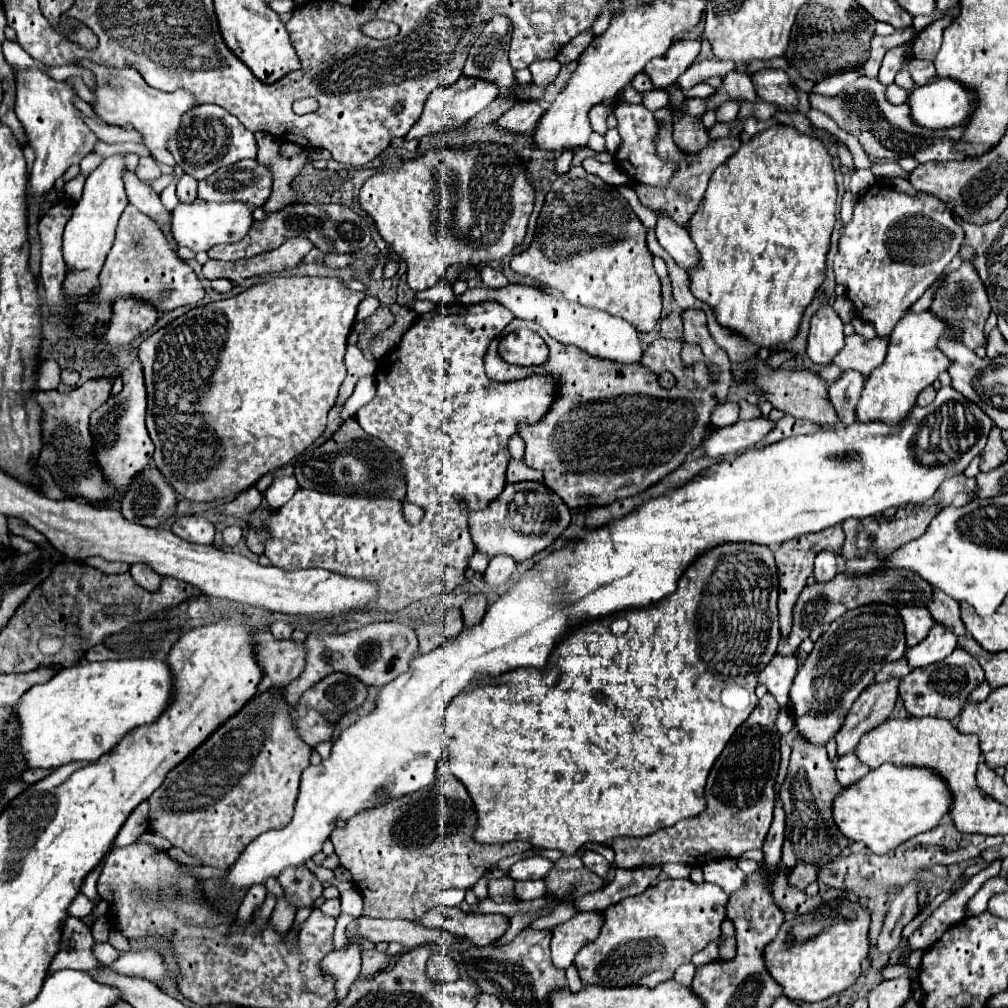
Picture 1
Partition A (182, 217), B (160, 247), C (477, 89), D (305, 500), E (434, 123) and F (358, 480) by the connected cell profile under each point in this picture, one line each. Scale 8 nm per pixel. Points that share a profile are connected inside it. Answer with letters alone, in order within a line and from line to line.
A
B
C E
D
F

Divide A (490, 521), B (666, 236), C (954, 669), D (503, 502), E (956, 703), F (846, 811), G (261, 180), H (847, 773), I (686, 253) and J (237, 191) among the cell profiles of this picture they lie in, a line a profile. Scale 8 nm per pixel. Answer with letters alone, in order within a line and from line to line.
A D
B I
C E
F
G J
H

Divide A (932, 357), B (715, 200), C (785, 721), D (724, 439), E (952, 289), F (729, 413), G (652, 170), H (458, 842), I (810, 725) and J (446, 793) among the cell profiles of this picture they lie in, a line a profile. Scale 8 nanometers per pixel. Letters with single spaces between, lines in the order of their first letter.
A
B
C
D
E
F
G
H J
I

